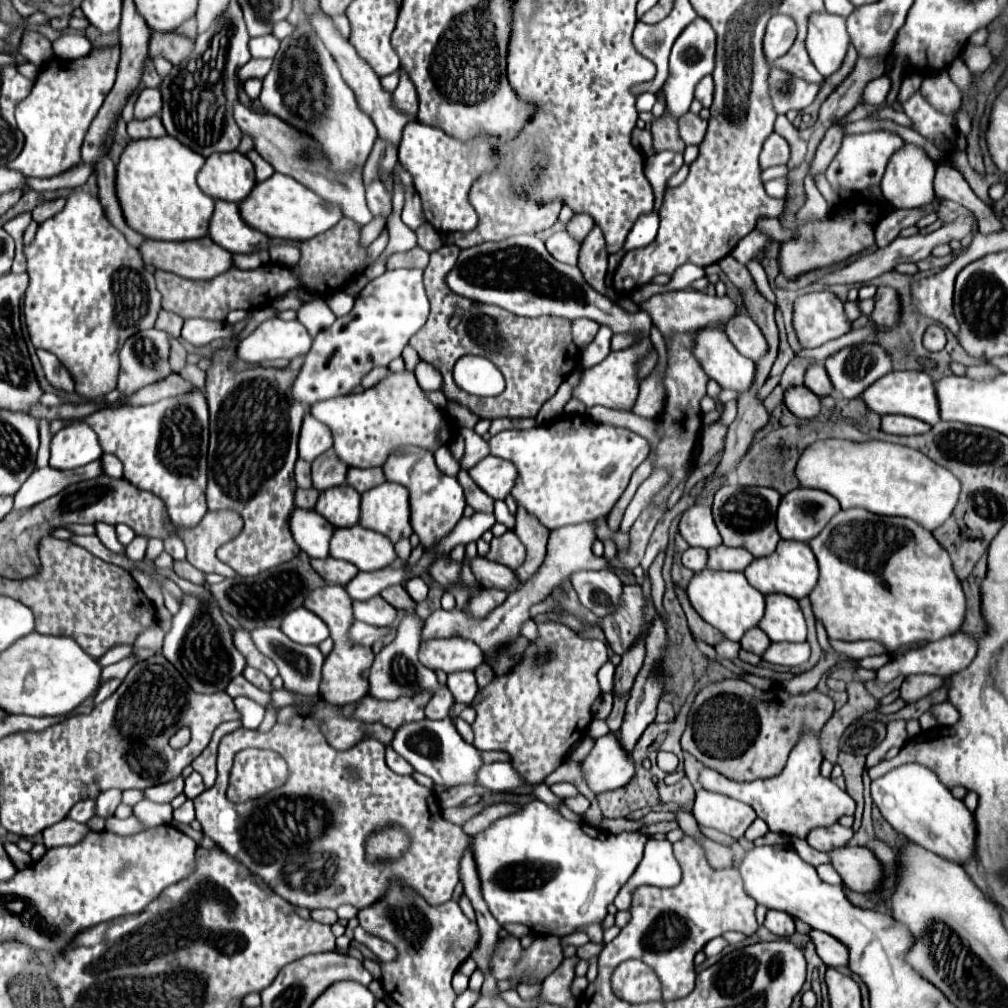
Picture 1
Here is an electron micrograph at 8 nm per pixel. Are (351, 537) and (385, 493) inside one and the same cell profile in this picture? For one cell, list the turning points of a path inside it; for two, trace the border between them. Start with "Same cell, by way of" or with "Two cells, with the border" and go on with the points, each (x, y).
Two cells, with the border (359, 523), (364, 528), (387, 536), (387, 539), (395, 543)

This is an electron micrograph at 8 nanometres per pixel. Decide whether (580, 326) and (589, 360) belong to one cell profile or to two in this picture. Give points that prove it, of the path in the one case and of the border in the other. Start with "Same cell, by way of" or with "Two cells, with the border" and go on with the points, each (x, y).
Two cells, with the border (582, 352), (586, 351), (586, 348), (592, 343), (592, 340), (594, 340), (594, 338), (596, 337), (596, 334), (599, 330), (599, 325)

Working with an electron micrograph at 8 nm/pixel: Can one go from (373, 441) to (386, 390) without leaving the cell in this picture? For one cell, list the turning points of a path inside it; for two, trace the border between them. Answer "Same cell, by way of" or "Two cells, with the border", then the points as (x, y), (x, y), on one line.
Same cell, by way of (380, 442)

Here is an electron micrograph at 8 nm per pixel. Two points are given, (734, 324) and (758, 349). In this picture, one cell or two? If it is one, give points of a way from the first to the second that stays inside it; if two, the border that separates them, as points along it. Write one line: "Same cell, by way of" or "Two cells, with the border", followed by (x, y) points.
Same cell, by way of (746, 336)

